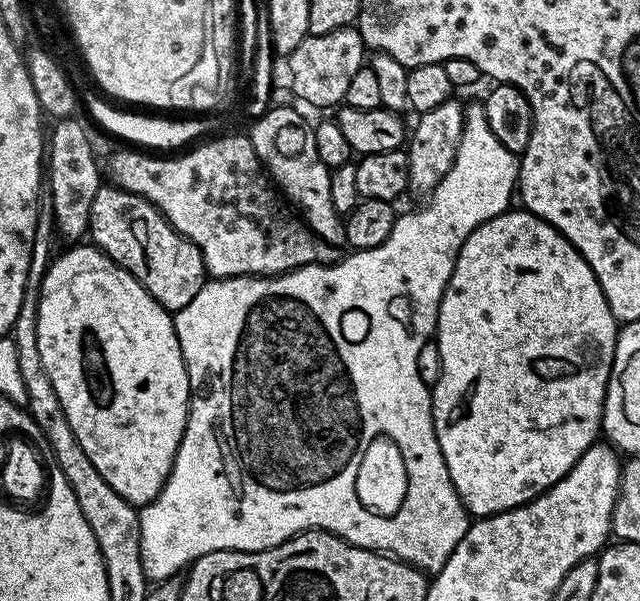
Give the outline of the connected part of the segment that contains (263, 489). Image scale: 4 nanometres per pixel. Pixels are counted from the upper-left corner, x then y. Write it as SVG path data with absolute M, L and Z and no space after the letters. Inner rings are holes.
M480 100L468 102L464 106L465 110L465 131L462 135L462 141L458 145L458 151L455 155L453 166L446 173L446 177L439 182L437 189L433 190L431 196L425 202L425 209L421 209L418 213L402 212L397 218L395 227L391 227L391 235L379 247L374 249L358 249L350 252L344 259L331 265L304 265L302 269L291 269L287 273L282 273L275 277L223 277L220 279L206 280L205 286L199 291L199 295L195 295L195 299L191 299L191 303L187 303L187 307L176 310L173 317L173 326L177 332L179 339L179 347L181 354L185 360L185 370L189 379L189 415L185 423L184 435L181 436L180 446L177 449L176 459L173 460L173 467L169 473L168 481L161 489L160 495L152 501L151 504L140 508L140 563L143 565L143 571L146 580L153 583L170 580L180 574L185 568L188 568L194 561L207 555L211 551L223 551L224 549L234 549L240 553L258 553L264 549L270 549L276 545L282 545L285 541L292 539L296 533L306 533L308 529L325 529L329 533L334 533L335 536L343 538L345 541L357 545L360 549L374 549L377 553L384 553L390 557L395 557L399 561L405 561L415 569L420 569L426 574L434 575L440 571L444 564L447 563L449 556L459 543L459 539L463 539L463 535L469 530L471 524L470 514L466 513L465 505L459 499L459 495L454 491L451 483L451 475L447 475L447 463L443 459L443 451L439 451L439 443L435 435L435 427L433 426L433 399L431 396L430 386L423 383L423 379L419 379L419 371L417 370L417 360L419 359L419 351L431 339L431 334L437 327L437 309L441 306L441 296L445 290L445 284L449 281L449 276L453 270L453 262L457 259L458 251L463 247L466 239L479 228L484 221L490 221L493 217L498 217L503 212L510 208L510 201L515 192L515 186L519 181L519 161L511 151L507 151L507 147L503 147L503 143L499 143L499 139L495 139L495 135L491 135L491 127L487 127L487 115L485 114L485 106ZM369 445L373 449L378 449L381 453L397 453L397 457L401 460L401 469L405 472L405 494L401 497L401 505L393 505L393 477L397 477L401 473L401 469L397 465L393 465L393 461L389 457L370 457ZM357 457L363 457L360 466L353 465L353 461L357 461ZM381 468L381 473L373 473L373 469Z

